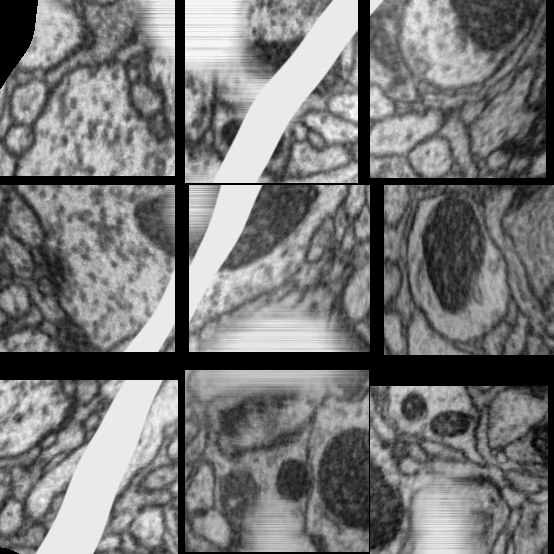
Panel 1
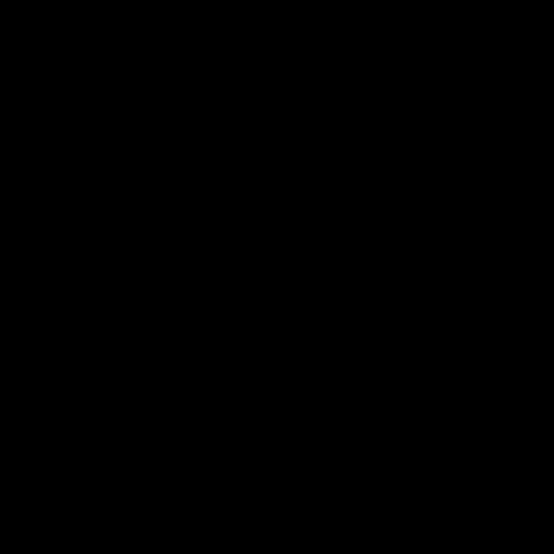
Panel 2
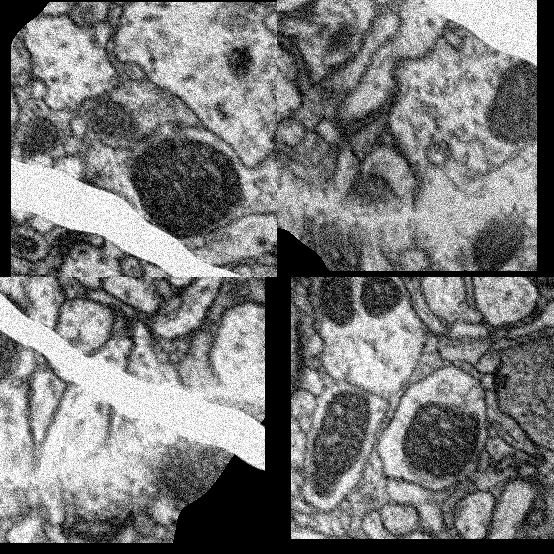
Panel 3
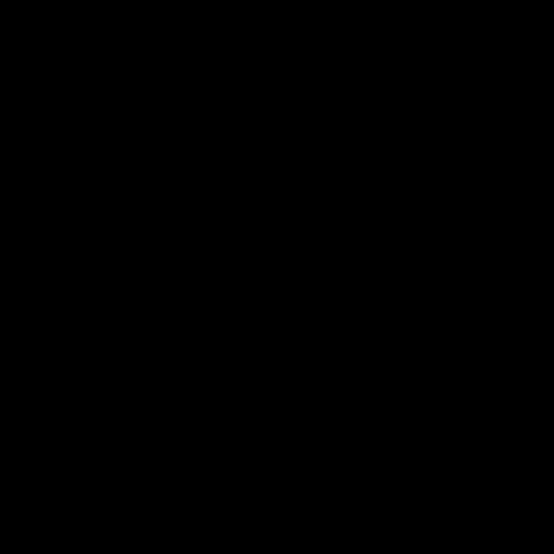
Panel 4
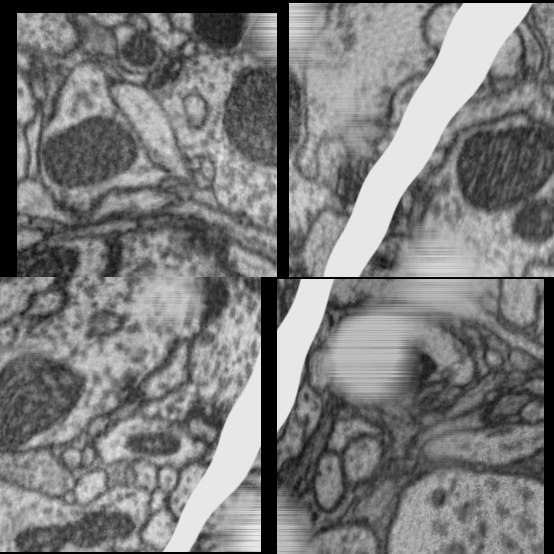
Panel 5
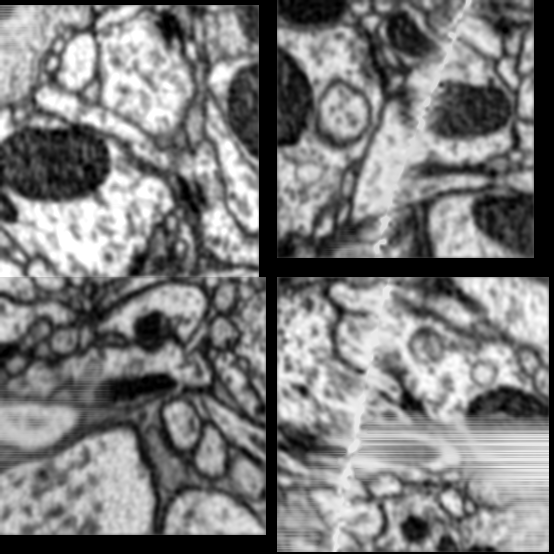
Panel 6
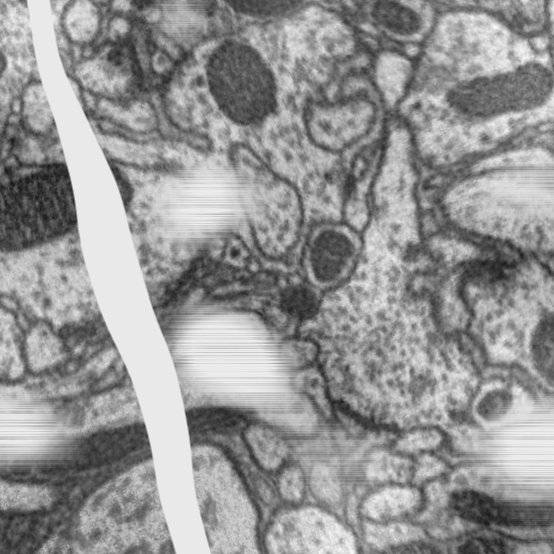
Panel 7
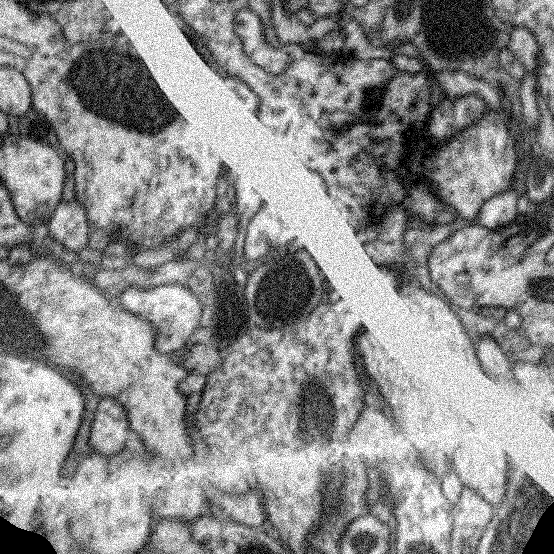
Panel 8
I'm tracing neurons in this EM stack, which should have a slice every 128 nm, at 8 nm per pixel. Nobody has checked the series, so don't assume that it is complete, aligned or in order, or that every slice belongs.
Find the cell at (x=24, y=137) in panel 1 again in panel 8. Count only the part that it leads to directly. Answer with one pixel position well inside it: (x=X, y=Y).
(x=451, y=487)

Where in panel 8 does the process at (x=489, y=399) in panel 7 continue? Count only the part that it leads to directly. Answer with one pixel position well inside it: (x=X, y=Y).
(x=366, y=549)

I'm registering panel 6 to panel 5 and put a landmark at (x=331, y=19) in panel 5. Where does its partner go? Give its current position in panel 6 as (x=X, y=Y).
(x=180, y=44)

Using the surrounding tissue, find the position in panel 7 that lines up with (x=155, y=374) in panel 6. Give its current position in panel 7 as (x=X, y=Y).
(x=212, y=403)

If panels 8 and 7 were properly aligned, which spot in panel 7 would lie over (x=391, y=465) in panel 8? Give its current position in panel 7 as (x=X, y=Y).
(x=498, y=310)

